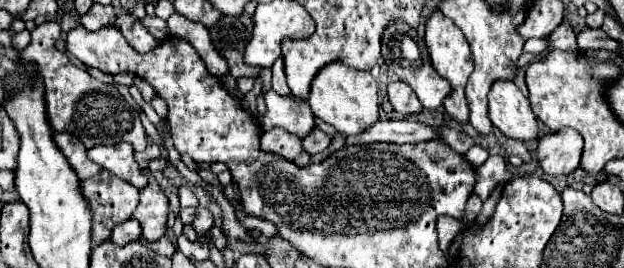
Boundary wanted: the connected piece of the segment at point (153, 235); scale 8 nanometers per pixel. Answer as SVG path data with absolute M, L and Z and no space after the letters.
M150 177L148 185L140 191L140 203L134 209L132 217L140 221L142 235L148 241L158 241L166 233L168 199L154 177Z

